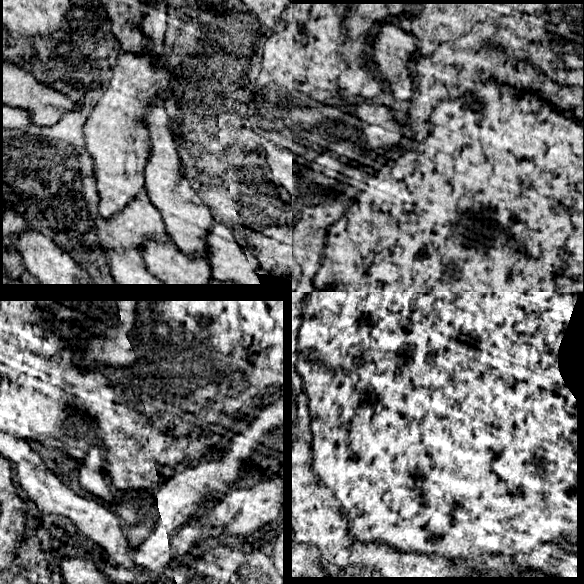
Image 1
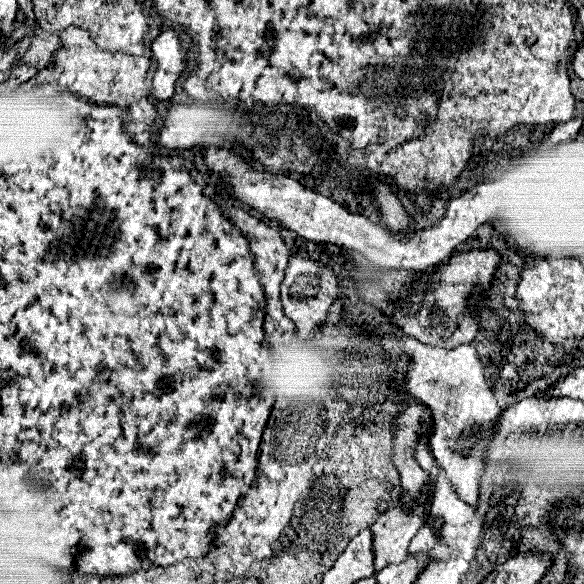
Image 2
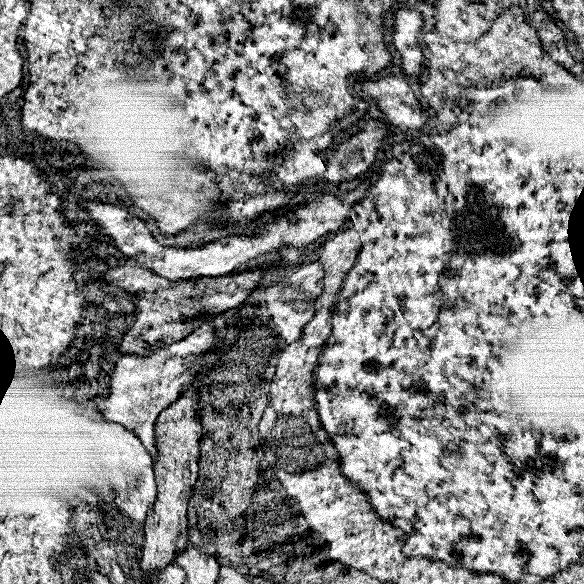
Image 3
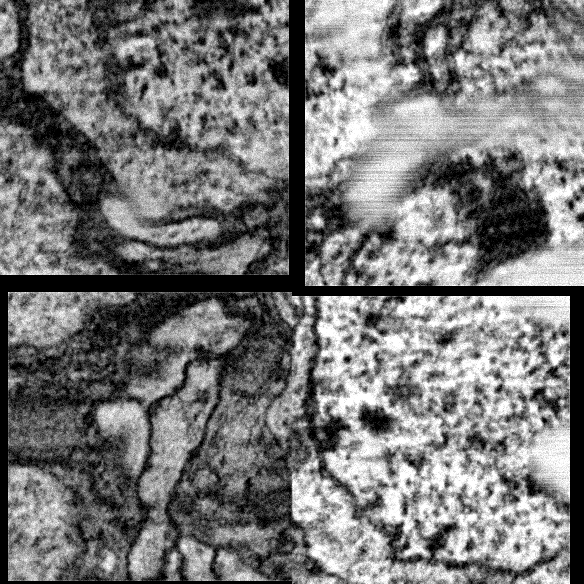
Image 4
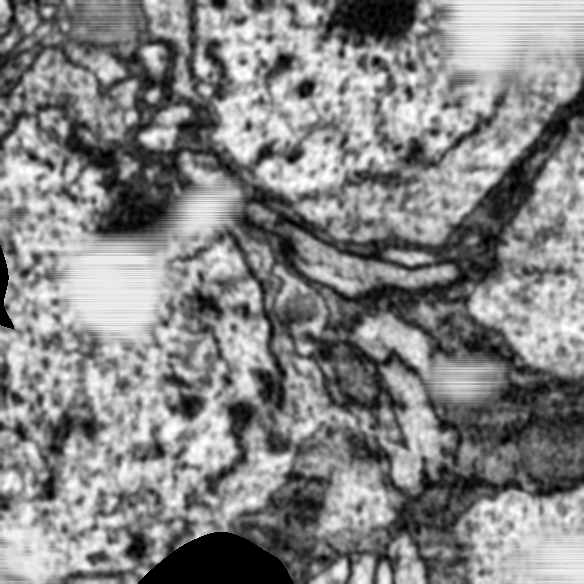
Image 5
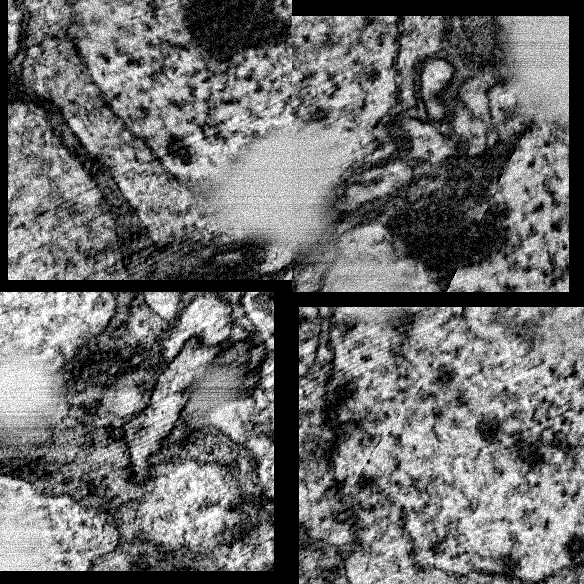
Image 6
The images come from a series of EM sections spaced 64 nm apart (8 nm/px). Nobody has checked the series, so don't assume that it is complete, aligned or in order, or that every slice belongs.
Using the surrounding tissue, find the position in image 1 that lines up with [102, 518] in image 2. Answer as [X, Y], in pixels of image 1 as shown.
[475, 502]

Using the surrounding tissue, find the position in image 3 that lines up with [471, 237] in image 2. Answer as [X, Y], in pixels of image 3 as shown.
[117, 251]

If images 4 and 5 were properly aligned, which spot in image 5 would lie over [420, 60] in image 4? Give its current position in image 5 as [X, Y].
[179, 73]

